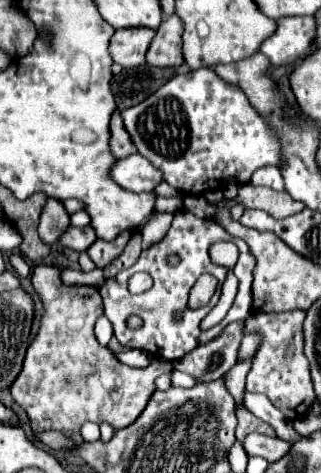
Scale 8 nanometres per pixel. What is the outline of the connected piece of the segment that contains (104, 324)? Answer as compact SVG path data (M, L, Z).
M104 315L96 321L96 337L98 337L100 345L108 345L108 341L112 337L112 323Z

